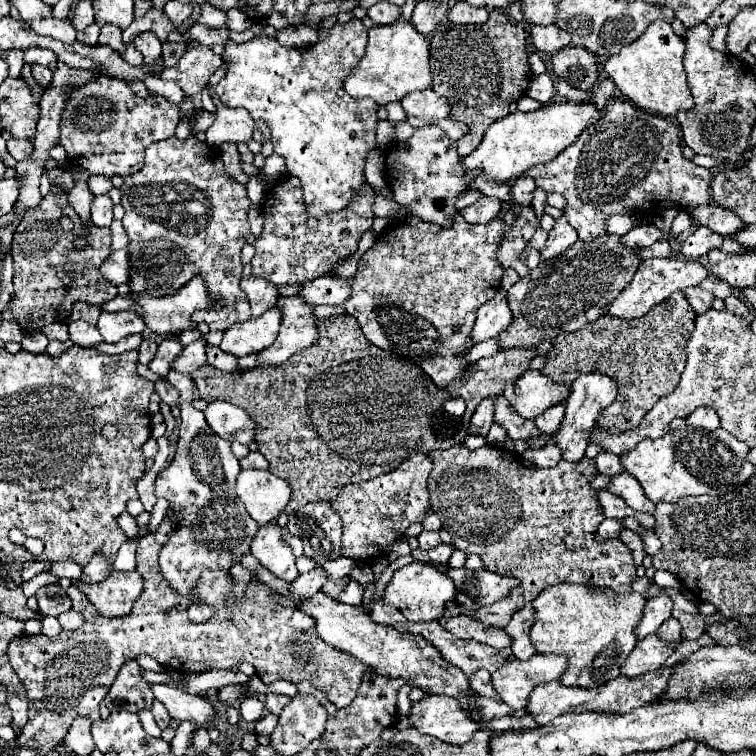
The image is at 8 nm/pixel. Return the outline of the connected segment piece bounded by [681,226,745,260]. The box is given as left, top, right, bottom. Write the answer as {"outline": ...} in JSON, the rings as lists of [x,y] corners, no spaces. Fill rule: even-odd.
{"outline":[[[697,226],[695,232],[691,232],[687,236],[687,240],[683,242],[683,248],[681,252],[687,256],[687,258],[703,258],[709,250],[713,248],[719,248],[723,252],[743,252],[745,246],[735,242],[735,240],[727,240],[725,236],[719,236],[717,232],[711,232],[707,226]]]}

